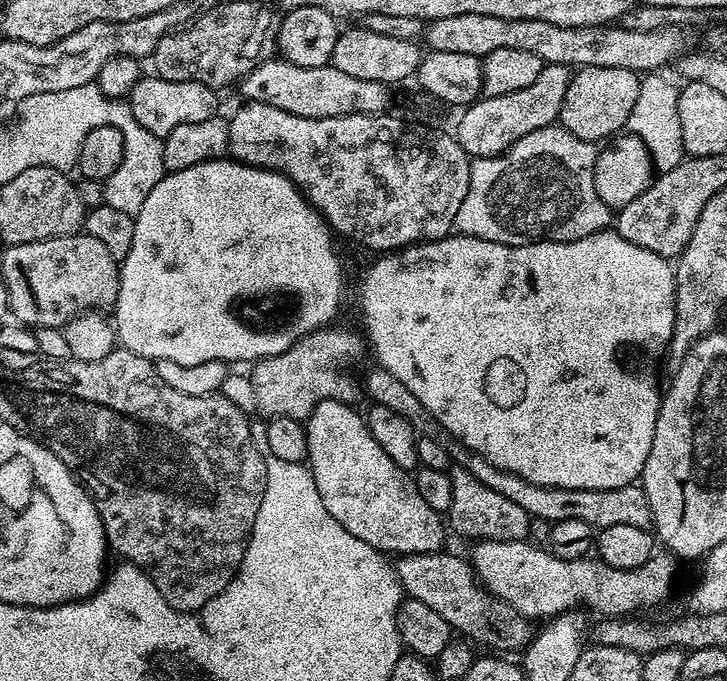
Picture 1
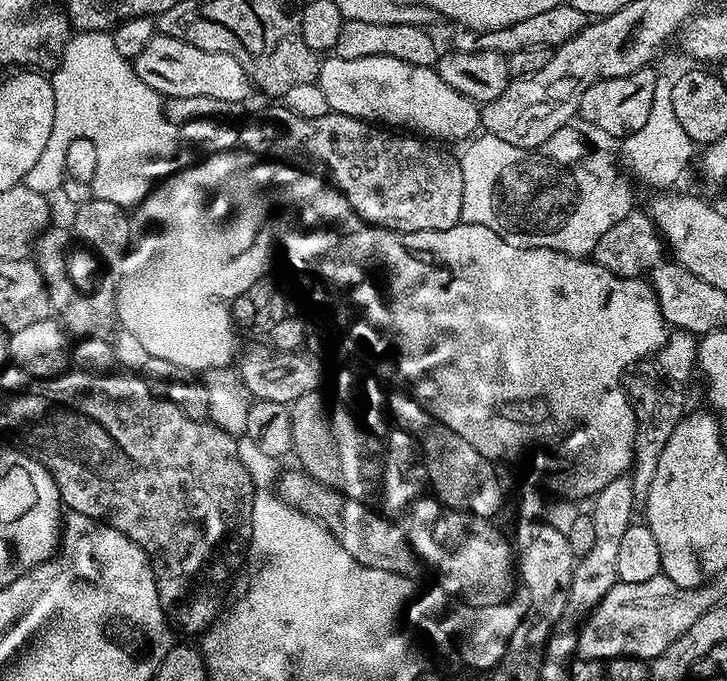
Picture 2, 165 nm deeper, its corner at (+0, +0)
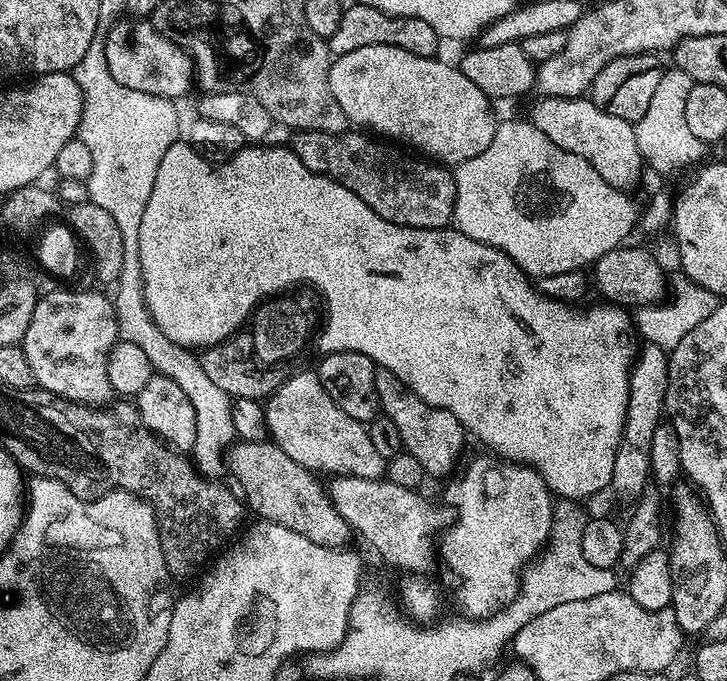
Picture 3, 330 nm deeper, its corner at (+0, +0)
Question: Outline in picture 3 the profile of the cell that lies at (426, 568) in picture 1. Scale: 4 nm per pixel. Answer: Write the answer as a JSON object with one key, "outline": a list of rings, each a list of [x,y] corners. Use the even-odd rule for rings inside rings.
{"outline":[[[271,440],[262,443],[246,443],[244,441],[233,443],[226,453],[226,466],[229,473],[234,474],[241,488],[239,491],[243,496],[245,505],[251,513],[252,511],[258,513],[261,519],[274,521],[276,525],[282,525],[288,530],[293,530],[296,534],[302,534],[310,541],[317,542],[327,548],[345,547],[349,543],[348,539],[353,539],[352,528],[334,507],[325,485],[319,482],[321,479],[308,468],[294,462],[281,447]]]}

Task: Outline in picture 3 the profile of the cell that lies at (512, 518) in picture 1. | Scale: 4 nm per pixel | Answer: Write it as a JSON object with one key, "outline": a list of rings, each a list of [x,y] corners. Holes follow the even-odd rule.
{"outline":[[[377,368],[374,374],[374,390],[378,390],[378,402],[382,415],[394,422],[398,434],[402,434],[404,451],[414,454],[418,462],[422,462],[425,473],[429,477],[444,476],[456,464],[456,455],[464,448],[466,433],[464,427],[450,414],[450,410],[442,410],[422,402],[418,394],[414,394],[404,385],[402,380],[394,378],[390,370]]]}

